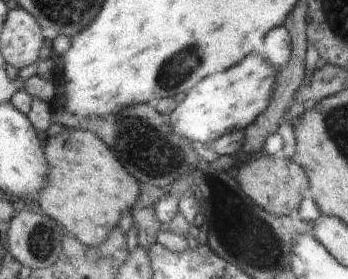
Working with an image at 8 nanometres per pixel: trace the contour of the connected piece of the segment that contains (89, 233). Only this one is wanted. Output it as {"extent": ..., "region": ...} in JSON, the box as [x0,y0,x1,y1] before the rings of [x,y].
{"extent":[36,128,141,247],"region":[[[55,128],[43,137],[50,184],[42,191],[36,207],[60,223],[85,247],[107,241],[124,213],[131,211],[141,193],[140,183],[121,165],[108,145],[87,128]]]}

